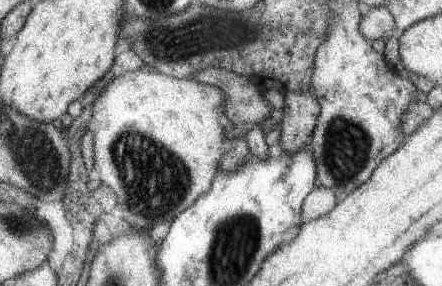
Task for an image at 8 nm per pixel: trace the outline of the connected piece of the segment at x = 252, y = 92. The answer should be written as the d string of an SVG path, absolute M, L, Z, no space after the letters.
M211 66L193 73L190 78L221 89L224 94L222 112L227 124L250 127L270 116L268 102L247 77Z

